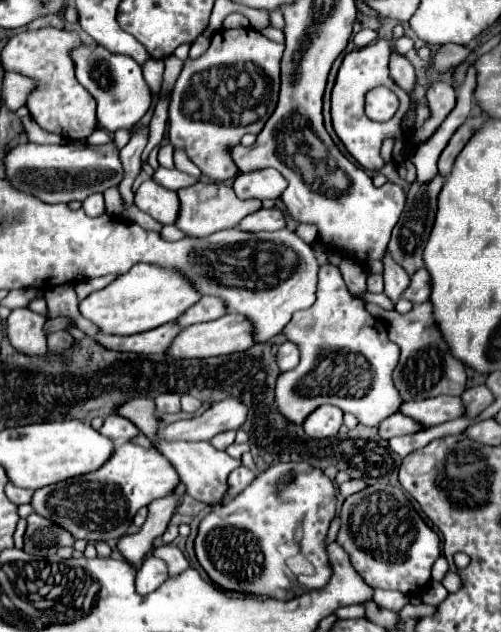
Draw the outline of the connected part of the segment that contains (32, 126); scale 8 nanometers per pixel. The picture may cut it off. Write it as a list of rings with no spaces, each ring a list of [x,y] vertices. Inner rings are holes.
[[[22,117],[22,125],[28,133],[28,139],[34,143],[66,143],[64,137],[60,137],[56,133],[48,133],[42,127],[38,127],[38,123],[34,123],[32,117]]]

